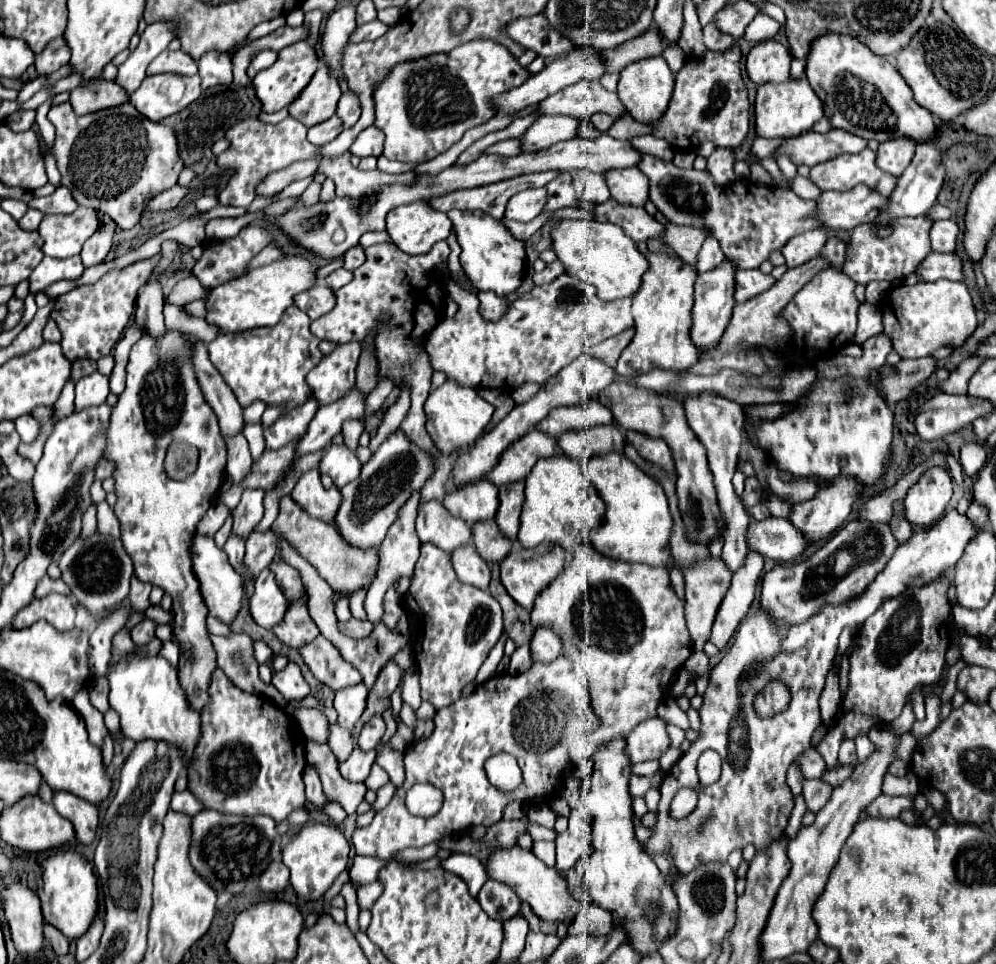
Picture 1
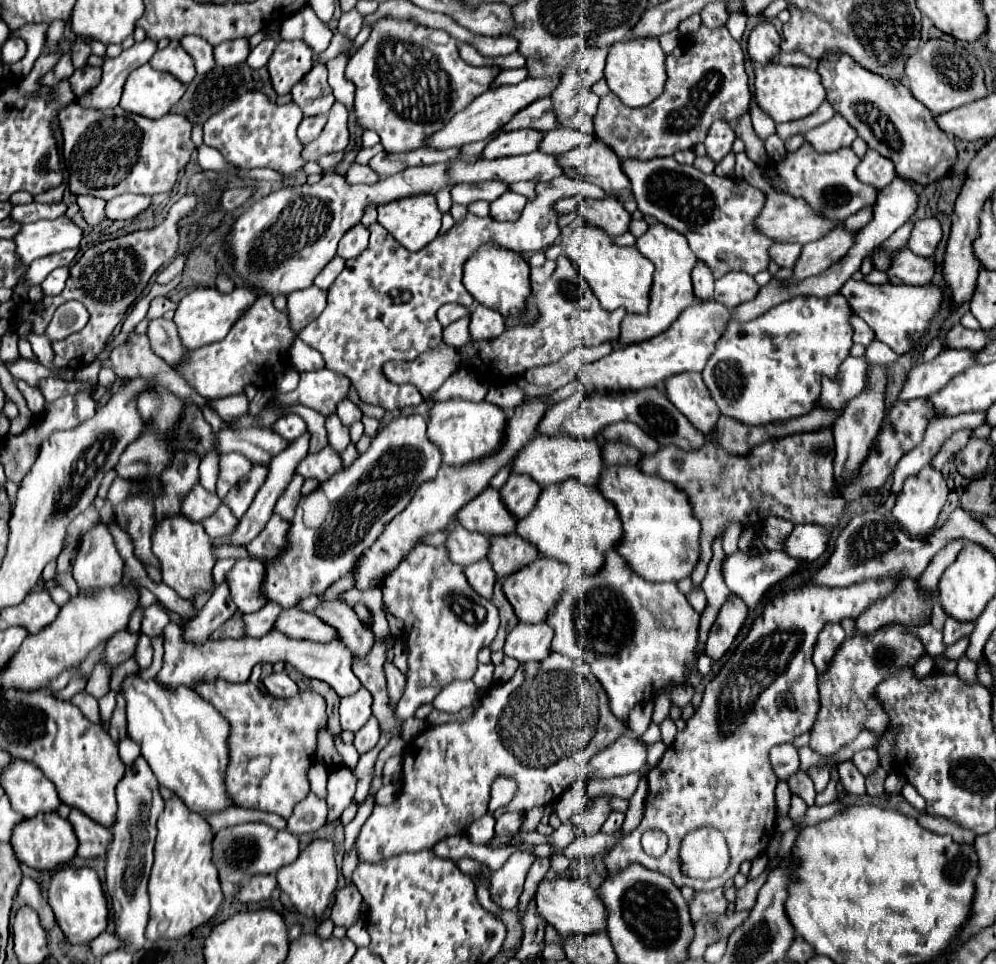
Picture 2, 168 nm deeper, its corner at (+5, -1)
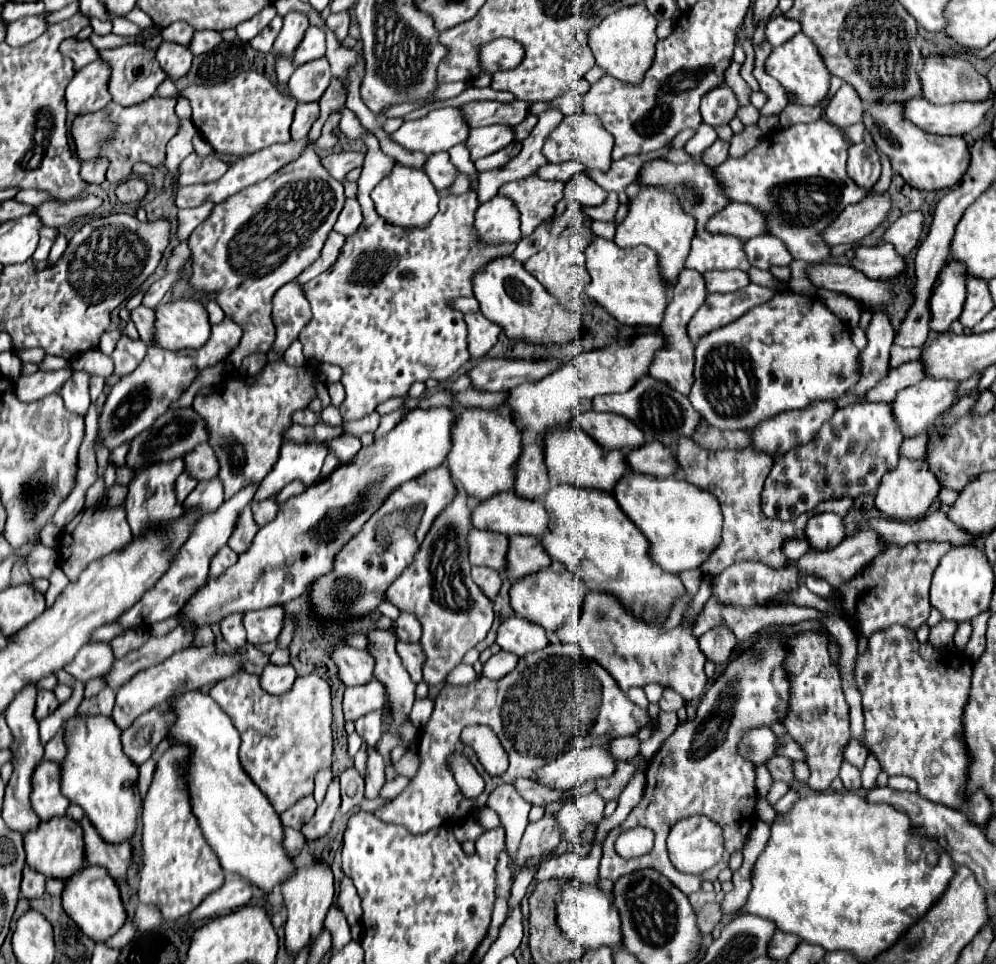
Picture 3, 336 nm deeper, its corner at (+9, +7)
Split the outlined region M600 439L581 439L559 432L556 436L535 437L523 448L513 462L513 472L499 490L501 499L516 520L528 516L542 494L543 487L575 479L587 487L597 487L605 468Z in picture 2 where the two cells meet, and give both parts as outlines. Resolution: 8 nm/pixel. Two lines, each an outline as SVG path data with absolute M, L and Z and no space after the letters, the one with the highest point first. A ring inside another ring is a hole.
M559 432L553 437L535 437L529 441L529 444L517 453L512 470L514 473L524 473L532 477L543 487L563 483L571 478L587 487L597 487L605 467L600 439L581 439Z
M512 472L499 490L501 499L516 520L528 516L542 494L543 486L524 473Z

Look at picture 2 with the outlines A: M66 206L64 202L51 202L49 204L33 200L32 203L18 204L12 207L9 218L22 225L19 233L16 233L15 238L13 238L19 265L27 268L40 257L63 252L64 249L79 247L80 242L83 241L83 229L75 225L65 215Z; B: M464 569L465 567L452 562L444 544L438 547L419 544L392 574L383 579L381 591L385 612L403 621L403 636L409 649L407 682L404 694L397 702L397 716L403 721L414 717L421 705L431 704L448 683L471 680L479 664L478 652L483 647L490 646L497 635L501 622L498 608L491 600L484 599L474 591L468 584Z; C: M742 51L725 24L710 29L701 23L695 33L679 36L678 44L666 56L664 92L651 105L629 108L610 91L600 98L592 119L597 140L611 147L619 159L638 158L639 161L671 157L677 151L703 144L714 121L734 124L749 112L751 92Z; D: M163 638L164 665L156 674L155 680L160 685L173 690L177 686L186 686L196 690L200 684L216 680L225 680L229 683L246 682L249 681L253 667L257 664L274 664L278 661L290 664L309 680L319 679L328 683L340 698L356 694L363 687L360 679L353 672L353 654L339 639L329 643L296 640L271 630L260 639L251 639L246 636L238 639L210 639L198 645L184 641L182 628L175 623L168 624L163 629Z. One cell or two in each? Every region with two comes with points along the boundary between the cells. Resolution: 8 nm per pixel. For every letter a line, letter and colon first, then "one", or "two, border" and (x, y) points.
A: two, border (64, 215), (61, 214), (50, 219), (35, 220), (22, 225)
B: one
C: one
D: one

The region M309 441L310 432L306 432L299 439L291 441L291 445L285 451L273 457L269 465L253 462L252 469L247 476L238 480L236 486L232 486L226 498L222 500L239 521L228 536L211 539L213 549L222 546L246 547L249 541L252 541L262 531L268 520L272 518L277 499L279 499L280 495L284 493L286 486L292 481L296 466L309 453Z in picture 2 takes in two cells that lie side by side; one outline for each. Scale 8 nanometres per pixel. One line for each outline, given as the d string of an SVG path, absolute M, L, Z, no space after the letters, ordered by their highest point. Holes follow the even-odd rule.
M306 432L306 434L302 435L299 439L291 441L291 445L289 445L285 451L273 457L269 463L267 479L264 480L264 483L260 486L260 489L258 489L250 507L248 507L246 513L240 518L236 527L232 530L232 533L228 534L228 536L211 539L213 549L222 546L246 547L249 541L252 541L252 539L262 531L263 527L268 523L268 520L272 518L277 499L279 499L280 495L284 493L286 486L292 481L296 466L298 466L299 462L309 453L309 441L310 432Z
M253 462L252 469L247 476L238 480L236 486L232 486L228 491L226 498L222 502L228 505L233 515L240 520L248 507L250 507L258 489L267 479L269 474L269 465Z

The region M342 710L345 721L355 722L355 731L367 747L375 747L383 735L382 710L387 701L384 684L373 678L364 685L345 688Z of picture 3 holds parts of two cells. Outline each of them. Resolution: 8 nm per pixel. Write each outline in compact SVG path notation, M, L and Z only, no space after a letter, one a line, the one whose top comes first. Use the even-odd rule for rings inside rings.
M373 678L364 685L345 688L342 710L345 721L356 721L371 711L383 710L387 701L384 684Z
M382 710L371 711L355 721L355 731L367 747L375 747L383 735Z

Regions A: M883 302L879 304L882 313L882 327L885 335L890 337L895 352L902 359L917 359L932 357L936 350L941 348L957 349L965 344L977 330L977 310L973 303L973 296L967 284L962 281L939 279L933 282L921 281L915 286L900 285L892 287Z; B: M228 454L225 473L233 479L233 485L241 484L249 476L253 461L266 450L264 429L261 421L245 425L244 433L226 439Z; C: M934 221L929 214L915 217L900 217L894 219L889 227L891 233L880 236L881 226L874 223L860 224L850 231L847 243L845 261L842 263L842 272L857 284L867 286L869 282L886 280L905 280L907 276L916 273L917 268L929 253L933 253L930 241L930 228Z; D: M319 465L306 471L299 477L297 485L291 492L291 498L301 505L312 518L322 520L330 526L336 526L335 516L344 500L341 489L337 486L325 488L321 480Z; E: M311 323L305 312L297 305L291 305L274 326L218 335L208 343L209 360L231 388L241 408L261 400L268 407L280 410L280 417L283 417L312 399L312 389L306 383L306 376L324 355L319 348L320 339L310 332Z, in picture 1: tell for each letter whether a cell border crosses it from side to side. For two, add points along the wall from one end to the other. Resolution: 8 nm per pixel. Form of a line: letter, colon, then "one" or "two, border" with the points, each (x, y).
A: one
B: two, border (244, 433), (249, 453), (254, 460)
C: one
D: one
E: one

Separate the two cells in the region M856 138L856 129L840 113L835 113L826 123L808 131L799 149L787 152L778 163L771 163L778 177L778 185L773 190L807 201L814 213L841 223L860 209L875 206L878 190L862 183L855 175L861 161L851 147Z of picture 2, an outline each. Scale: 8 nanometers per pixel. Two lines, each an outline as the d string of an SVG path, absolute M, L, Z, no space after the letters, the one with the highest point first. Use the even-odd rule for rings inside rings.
M835 113L826 123L822 123L805 134L805 142L812 145L812 148L819 153L851 147L856 138L856 129L848 124L840 113Z
M804 142L796 151L787 152L782 161L771 163L778 177L778 185L774 185L773 190L807 201L814 213L823 215L829 221L843 223L860 209L875 206L877 201L878 190L862 183L855 175L860 161L852 147L819 153L808 142Z

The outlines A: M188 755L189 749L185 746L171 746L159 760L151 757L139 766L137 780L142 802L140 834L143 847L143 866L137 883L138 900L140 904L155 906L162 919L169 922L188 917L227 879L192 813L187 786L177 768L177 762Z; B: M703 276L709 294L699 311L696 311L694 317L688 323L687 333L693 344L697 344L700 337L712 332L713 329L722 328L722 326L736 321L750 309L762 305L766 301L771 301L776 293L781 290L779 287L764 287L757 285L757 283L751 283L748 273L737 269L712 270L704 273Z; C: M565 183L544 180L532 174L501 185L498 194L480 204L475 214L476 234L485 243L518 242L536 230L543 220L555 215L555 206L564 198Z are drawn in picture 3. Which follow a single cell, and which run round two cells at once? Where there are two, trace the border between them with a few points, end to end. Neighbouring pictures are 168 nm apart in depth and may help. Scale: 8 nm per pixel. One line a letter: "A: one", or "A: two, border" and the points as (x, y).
A: two, border (157, 760), (153, 777), (142, 803)
B: two, border (750, 284), (733, 292), (711, 292), (709, 294)
C: two, border (498, 194), (506, 195), (515, 205), (519, 213), (521, 237)

